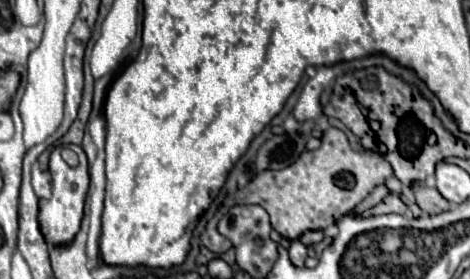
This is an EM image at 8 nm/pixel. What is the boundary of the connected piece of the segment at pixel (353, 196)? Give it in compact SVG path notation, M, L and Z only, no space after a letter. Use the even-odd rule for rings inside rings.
M329 127L321 135L321 147L315 151L305 151L295 165L281 171L261 171L257 173L245 189L241 189L241 203L261 203L271 217L271 225L283 237L295 241L307 229L325 229L339 221L343 215L353 211L373 187L385 183L393 177L391 165L375 151L355 151L345 133Z

